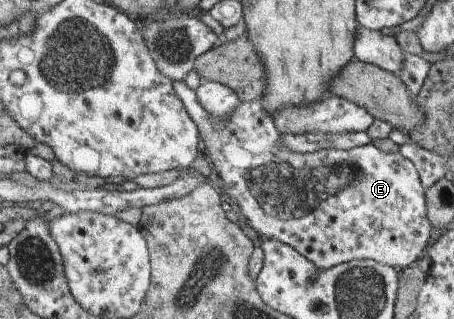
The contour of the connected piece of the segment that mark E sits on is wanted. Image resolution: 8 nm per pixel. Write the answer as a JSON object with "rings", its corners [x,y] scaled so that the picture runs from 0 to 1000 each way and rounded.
{"rings":[[[403,251],[383,257],[385,292],[394,298],[394,310],[410,326],[412,345],[419,351],[421,367],[430,373],[430,382],[443,404],[443,426],[454,448],[454,486],[465,517],[485,552],[489,574],[496,580],[498,605],[502,614],[526,643],[529,661],[537,671],[548,702],[564,721],[575,749],[610,749],[621,762],[641,768],[648,781],[654,781],[659,793],[672,799],[676,812],[689,818],[698,831],[700,843],[720,846],[740,837],[742,831],[767,824],[778,815],[804,815],[817,812],[835,818],[846,831],[870,837],[879,846],[888,846],[905,831],[916,828],[927,793],[943,784],[941,762],[945,762],[945,743],[949,743],[949,715],[954,705],[943,680],[938,589],[932,583],[921,527],[905,508],[905,498],[896,498],[892,486],[881,476],[852,480],[830,467],[826,455],[804,455],[802,461],[782,461],[769,470],[738,470],[736,464],[705,470],[698,476],[683,476],[676,483],[650,480],[632,467],[632,455],[623,455],[623,436],[619,436],[621,417],[612,411],[608,389],[604,386],[604,367],[597,367],[575,313],[566,310],[553,320],[533,320],[529,335],[518,342],[518,354],[504,367],[504,373],[482,373],[482,367],[465,367],[452,342],[447,342],[443,323],[436,317],[432,285],[416,279]]]}

